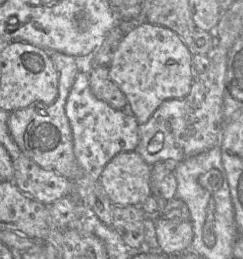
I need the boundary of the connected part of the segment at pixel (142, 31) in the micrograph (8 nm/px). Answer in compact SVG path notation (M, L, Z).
M139 20L120 40L108 65L111 80L128 101L128 110L139 125L145 124L161 103L185 97L195 73L193 54L184 41L171 29Z

